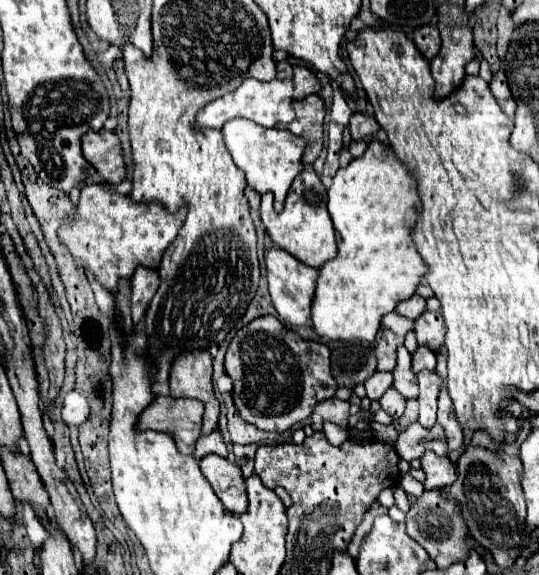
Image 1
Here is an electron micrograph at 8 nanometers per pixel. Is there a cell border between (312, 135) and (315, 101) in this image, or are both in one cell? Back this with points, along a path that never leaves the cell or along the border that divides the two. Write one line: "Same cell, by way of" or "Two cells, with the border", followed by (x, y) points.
Same cell, by way of (309, 118)

